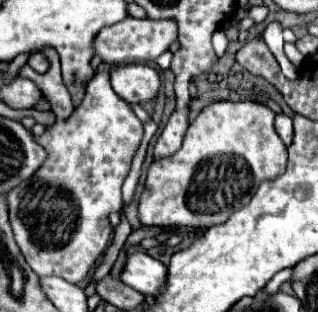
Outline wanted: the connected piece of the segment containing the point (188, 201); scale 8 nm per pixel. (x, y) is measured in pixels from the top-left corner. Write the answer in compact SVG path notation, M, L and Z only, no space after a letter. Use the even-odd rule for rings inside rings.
M217 101L207 105L199 117L189 125L183 147L165 159L153 161L147 173L145 191L139 201L139 219L143 225L161 225L161 227L211 227L229 219L233 209L241 209L249 203L249 197L259 189L261 181L271 181L279 177L287 167L287 147L275 131L275 113L253 101ZM203 205L209 205L211 211L203 211Z

